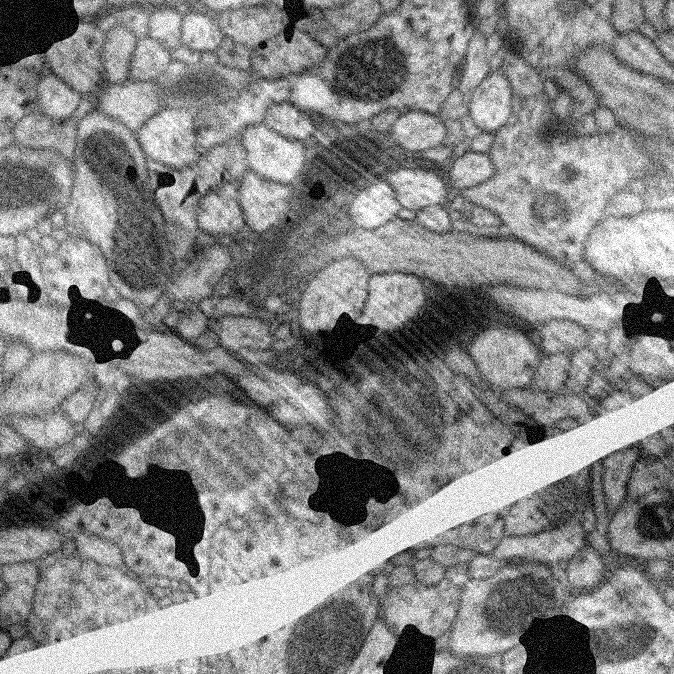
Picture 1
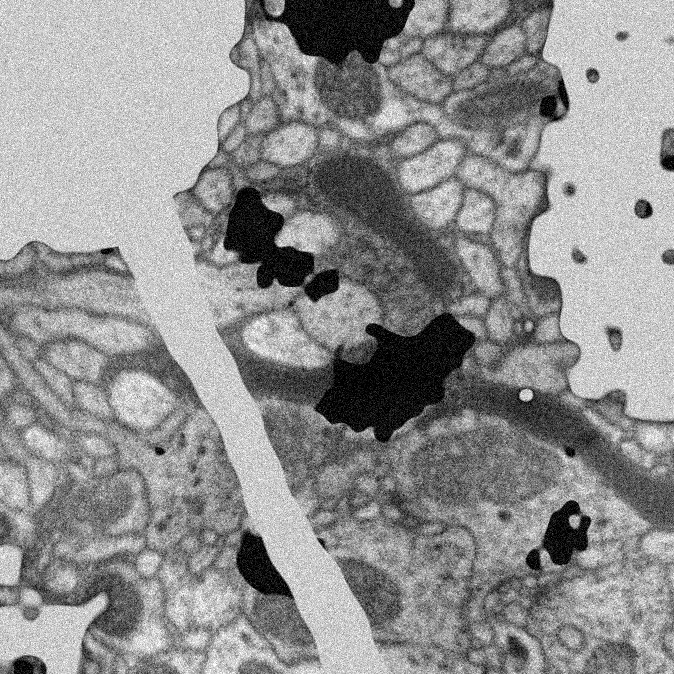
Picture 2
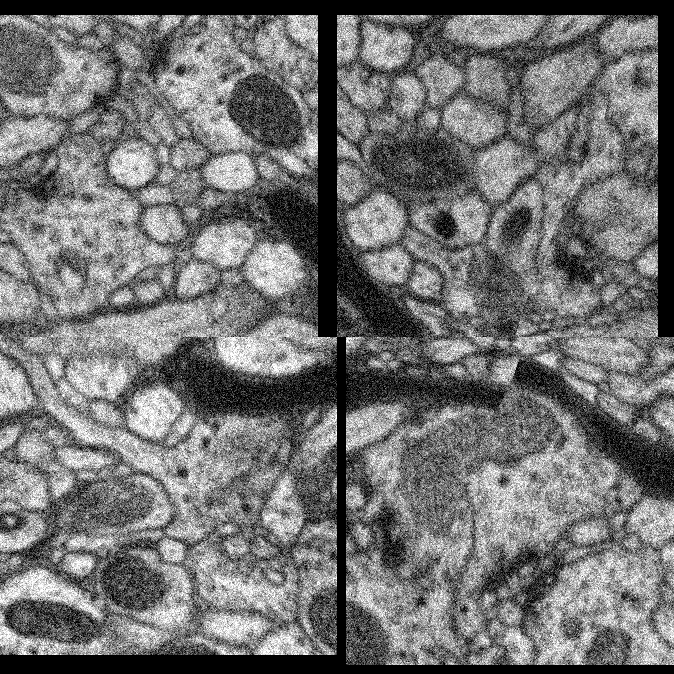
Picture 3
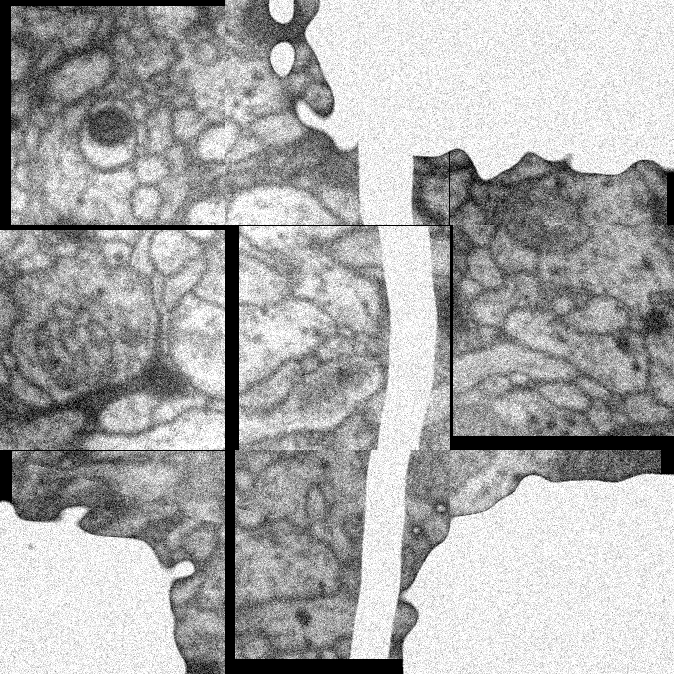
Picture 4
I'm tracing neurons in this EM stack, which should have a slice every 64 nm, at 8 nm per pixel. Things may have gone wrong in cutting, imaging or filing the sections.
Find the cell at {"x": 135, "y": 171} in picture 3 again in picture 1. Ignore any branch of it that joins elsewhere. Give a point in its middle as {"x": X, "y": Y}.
{"x": 490, "y": 107}

